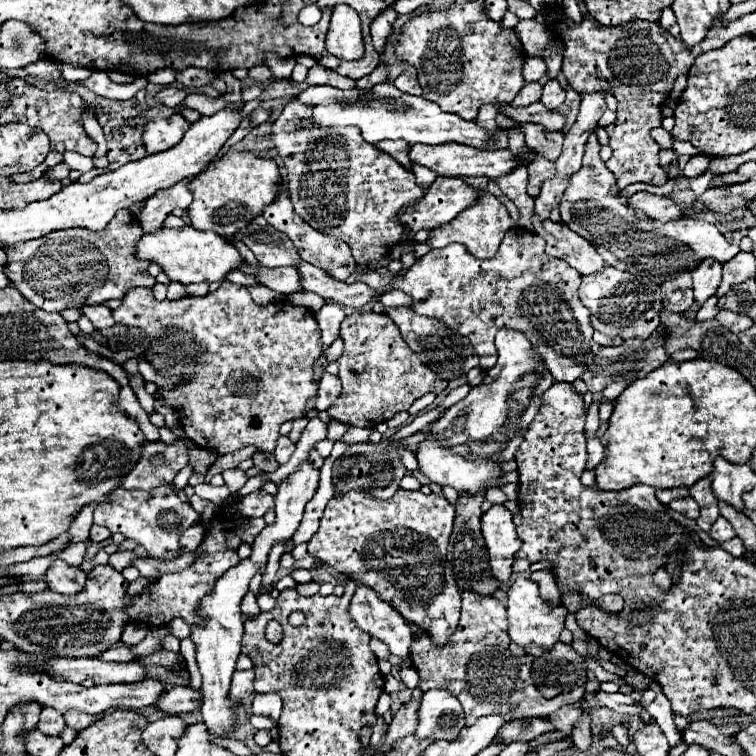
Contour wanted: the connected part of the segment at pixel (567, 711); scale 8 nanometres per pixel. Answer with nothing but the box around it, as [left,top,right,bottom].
[549,706,585,736]

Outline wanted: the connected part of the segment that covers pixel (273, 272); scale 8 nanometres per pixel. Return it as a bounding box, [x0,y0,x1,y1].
[243,262,303,294]

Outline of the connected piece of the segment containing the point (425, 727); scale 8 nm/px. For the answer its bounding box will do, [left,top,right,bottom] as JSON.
[413,690,465,740]

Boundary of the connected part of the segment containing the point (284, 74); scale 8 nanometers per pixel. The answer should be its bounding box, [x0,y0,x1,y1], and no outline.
[265,54,295,80]

